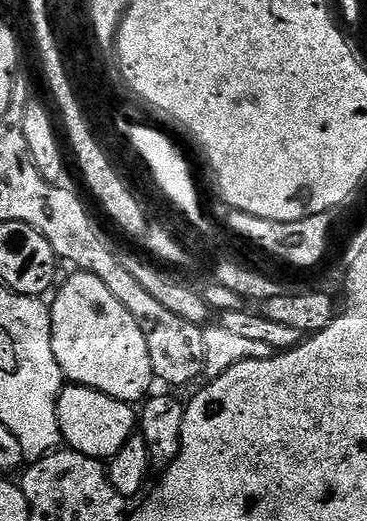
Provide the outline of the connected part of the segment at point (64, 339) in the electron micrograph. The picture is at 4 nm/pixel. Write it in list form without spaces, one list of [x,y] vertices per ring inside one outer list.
[[[86,271],[74,273],[60,287],[50,307],[50,332],[52,353],[56,353],[63,376],[71,384],[91,387],[131,405],[141,404],[155,377],[148,357],[148,341],[144,341],[136,317],[116,301],[112,289],[100,277]]]

